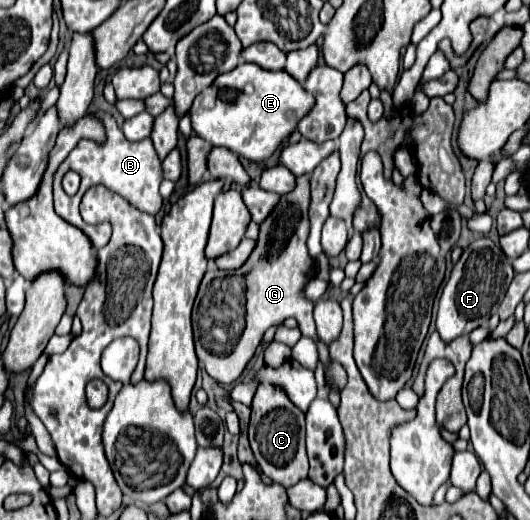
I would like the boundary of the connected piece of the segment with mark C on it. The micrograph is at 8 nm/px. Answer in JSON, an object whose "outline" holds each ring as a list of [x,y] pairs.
{"outline":[[[260,384],[254,402],[248,428],[250,448],[260,470],[274,482],[290,488],[308,476],[308,458],[304,448],[304,414],[288,400],[280,388]]]}

